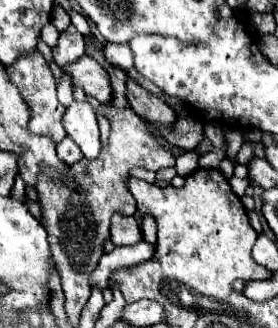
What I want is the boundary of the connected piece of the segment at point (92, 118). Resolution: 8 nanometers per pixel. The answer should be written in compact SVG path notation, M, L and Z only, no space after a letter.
M83 100L83 102L73 102L65 116L63 116L63 126L67 134L79 144L83 150L85 158L97 158L101 152L101 140L99 140L99 126L97 126L97 116L93 106Z

